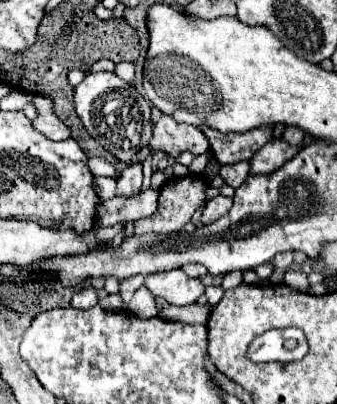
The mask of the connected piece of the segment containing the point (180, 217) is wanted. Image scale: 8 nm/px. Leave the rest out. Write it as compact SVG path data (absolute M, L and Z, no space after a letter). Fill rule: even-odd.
M197 175L169 179L159 191L157 211L147 219L135 221L135 235L181 231L197 207L205 205L205 189L207 181Z

